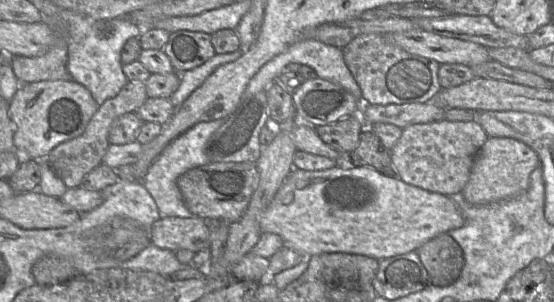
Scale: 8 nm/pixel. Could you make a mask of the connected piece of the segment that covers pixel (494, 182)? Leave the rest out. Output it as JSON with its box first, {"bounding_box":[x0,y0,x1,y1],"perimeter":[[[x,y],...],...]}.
{"bounding_box":[461,137,538,205],"perimeter":[[[488,137],[474,158],[469,180],[461,193],[473,205],[518,197],[528,189],[530,175],[538,166],[537,153],[525,143],[507,137]]]}

